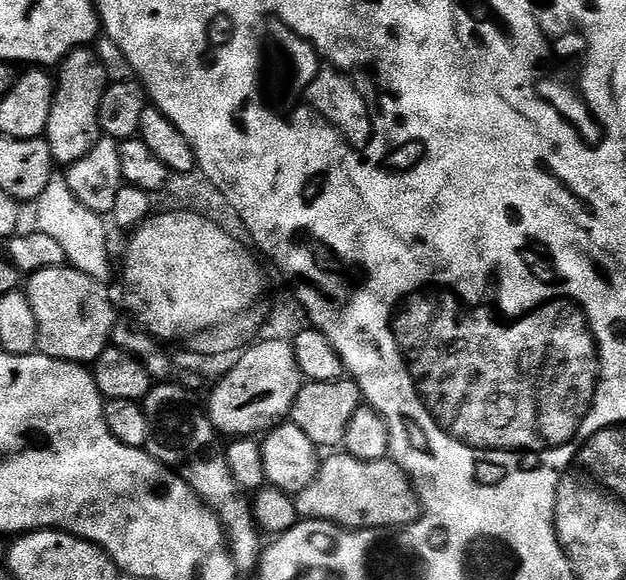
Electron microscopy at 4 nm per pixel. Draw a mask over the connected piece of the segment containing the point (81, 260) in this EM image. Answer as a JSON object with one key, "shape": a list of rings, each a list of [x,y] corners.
{"shape":[[[65,174],[51,175],[40,197],[33,200],[32,207],[33,226],[40,233],[48,233],[48,237],[53,237],[64,248],[64,257],[69,266],[76,268],[80,273],[88,273],[88,277],[93,279],[109,280],[110,239],[106,236],[107,220],[88,209],[88,205],[80,205],[80,201],[76,201],[76,193],[68,189]]]}

